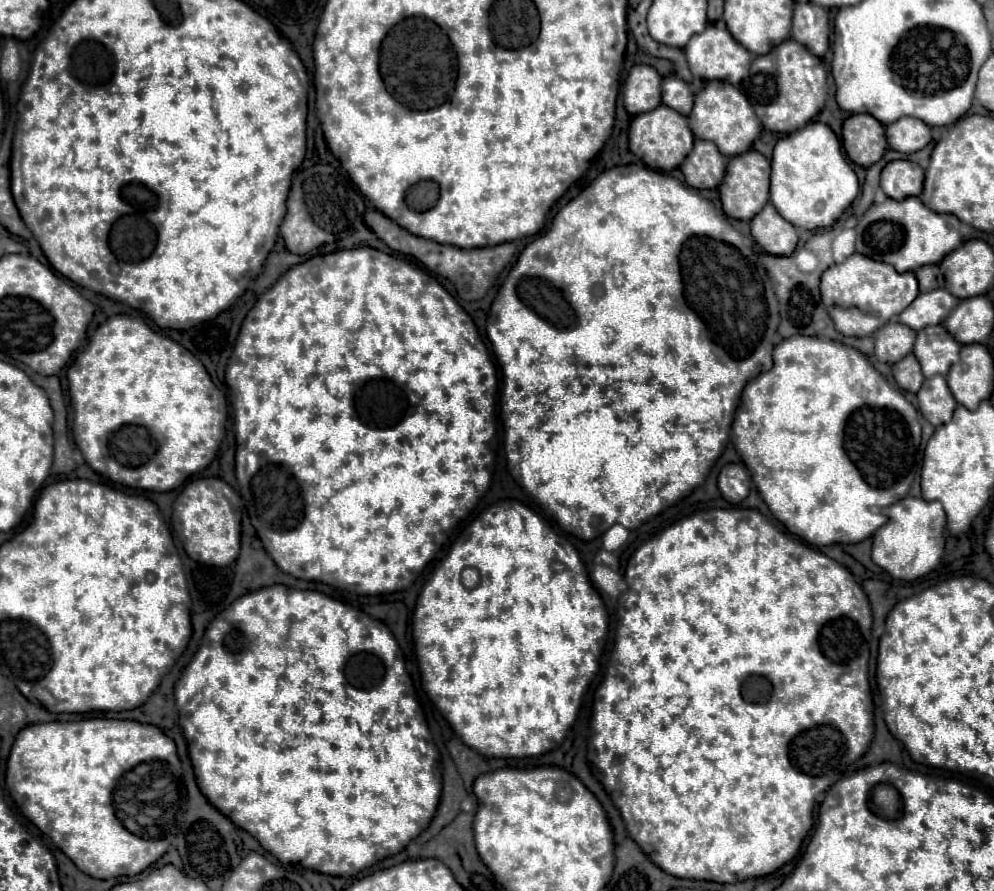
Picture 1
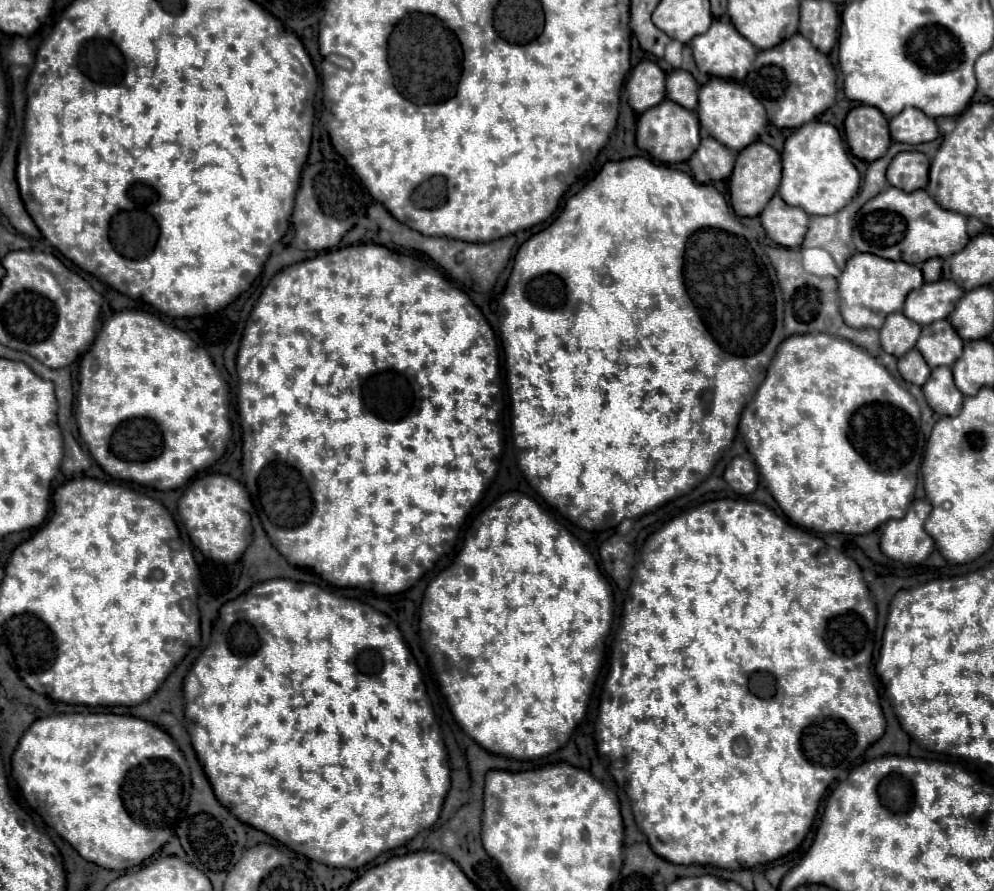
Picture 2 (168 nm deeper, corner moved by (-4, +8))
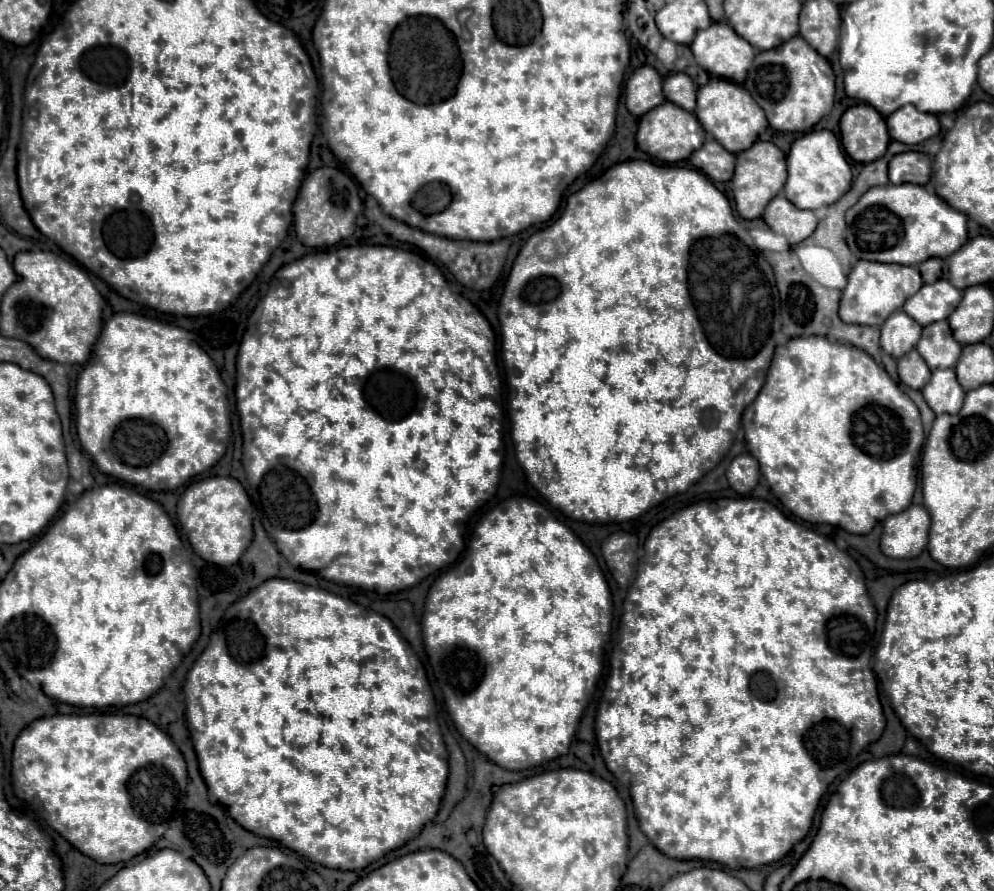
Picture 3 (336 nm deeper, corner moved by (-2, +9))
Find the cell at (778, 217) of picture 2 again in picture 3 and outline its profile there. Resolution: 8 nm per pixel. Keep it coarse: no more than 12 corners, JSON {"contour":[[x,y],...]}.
{"contour":[[783,194],[763,212],[769,228],[791,246],[817,228],[813,210],[793,206]]}

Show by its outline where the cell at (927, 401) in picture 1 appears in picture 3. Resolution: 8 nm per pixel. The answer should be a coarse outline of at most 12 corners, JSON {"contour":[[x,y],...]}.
{"contour":[[953,368],[933,370],[923,388],[935,414],[957,414],[965,390]]}

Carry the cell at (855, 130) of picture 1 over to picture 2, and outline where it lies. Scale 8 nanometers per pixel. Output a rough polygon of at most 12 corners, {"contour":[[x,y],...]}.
{"contour":[[859,105],[845,119],[855,157],[875,161],[891,143],[877,107]]}

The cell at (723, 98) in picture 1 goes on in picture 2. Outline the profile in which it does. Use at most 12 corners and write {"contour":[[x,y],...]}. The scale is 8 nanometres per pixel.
{"contour":[[741,83],[701,85],[701,127],[741,151],[767,125]]}

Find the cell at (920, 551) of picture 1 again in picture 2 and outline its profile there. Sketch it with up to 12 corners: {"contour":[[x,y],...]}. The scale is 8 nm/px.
{"contour":[[927,499],[882,527],[881,551],[921,563],[935,541],[925,531]]}

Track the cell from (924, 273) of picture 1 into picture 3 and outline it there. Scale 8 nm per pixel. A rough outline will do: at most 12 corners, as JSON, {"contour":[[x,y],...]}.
{"contour":[[929,258],[919,266],[923,282],[943,278],[943,262]]}

